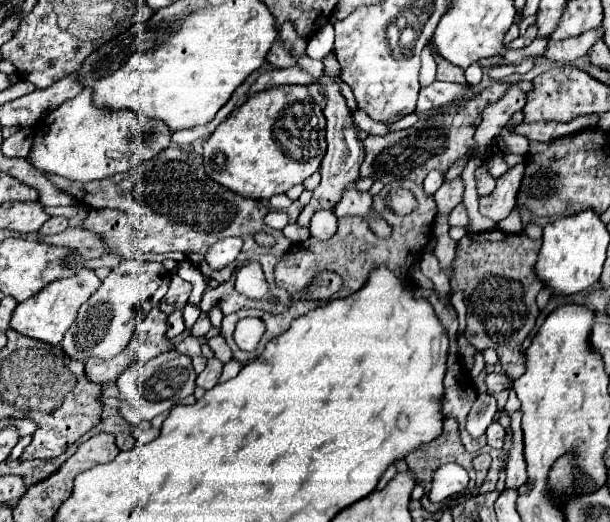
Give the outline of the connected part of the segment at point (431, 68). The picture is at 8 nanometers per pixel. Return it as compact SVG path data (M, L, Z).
M428 43L423 52L421 52L421 74L419 74L419 80L421 80L421 86L429 86L431 82L435 82L435 70L437 70L437 64L435 64L435 58L433 58L433 52L431 52L431 44Z

